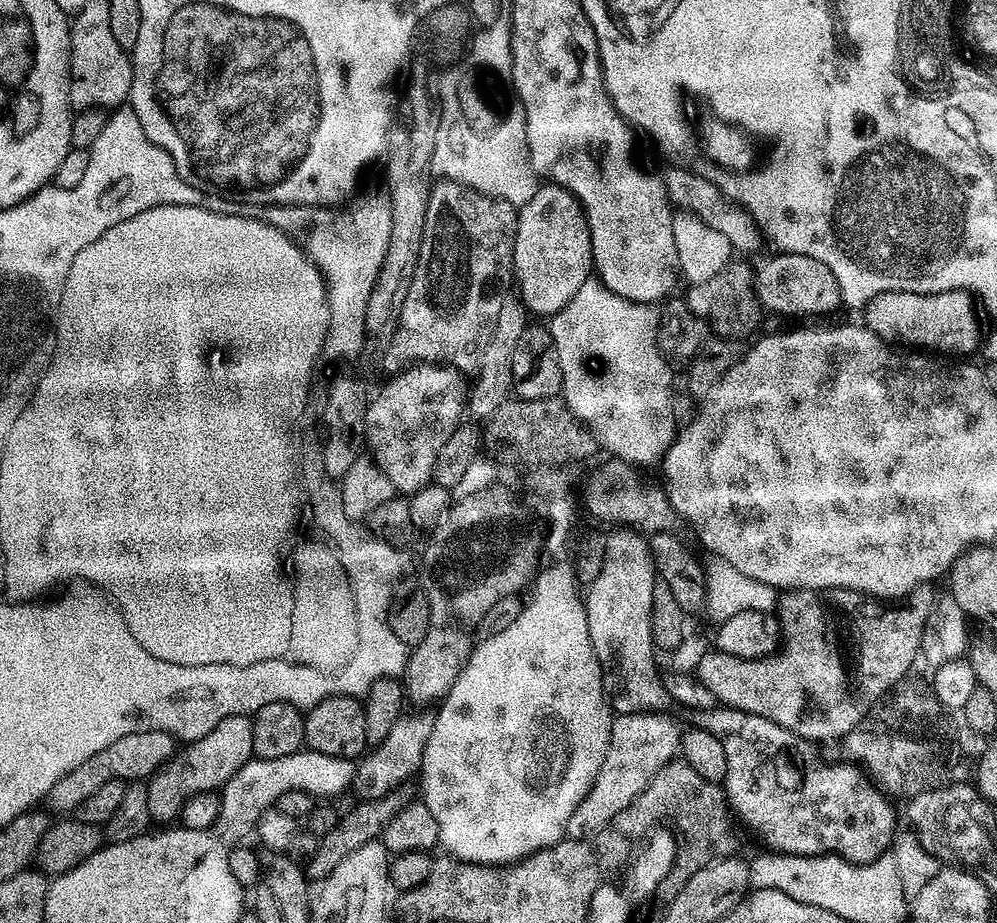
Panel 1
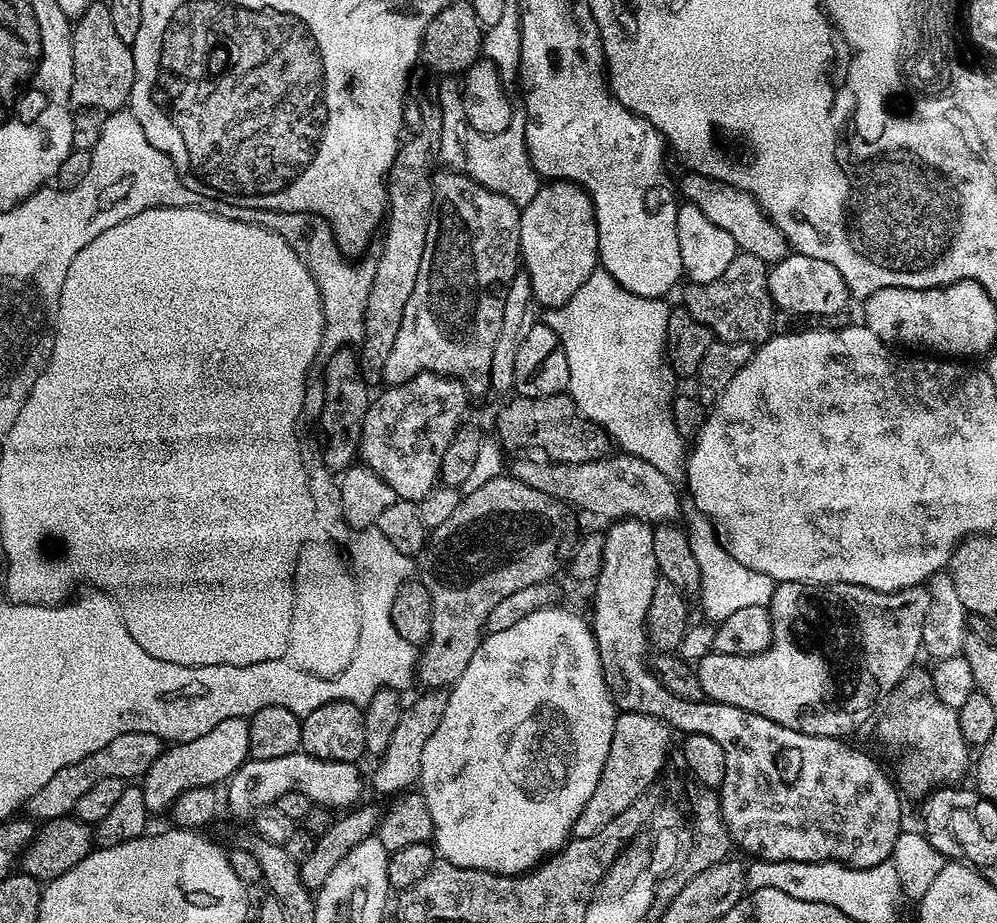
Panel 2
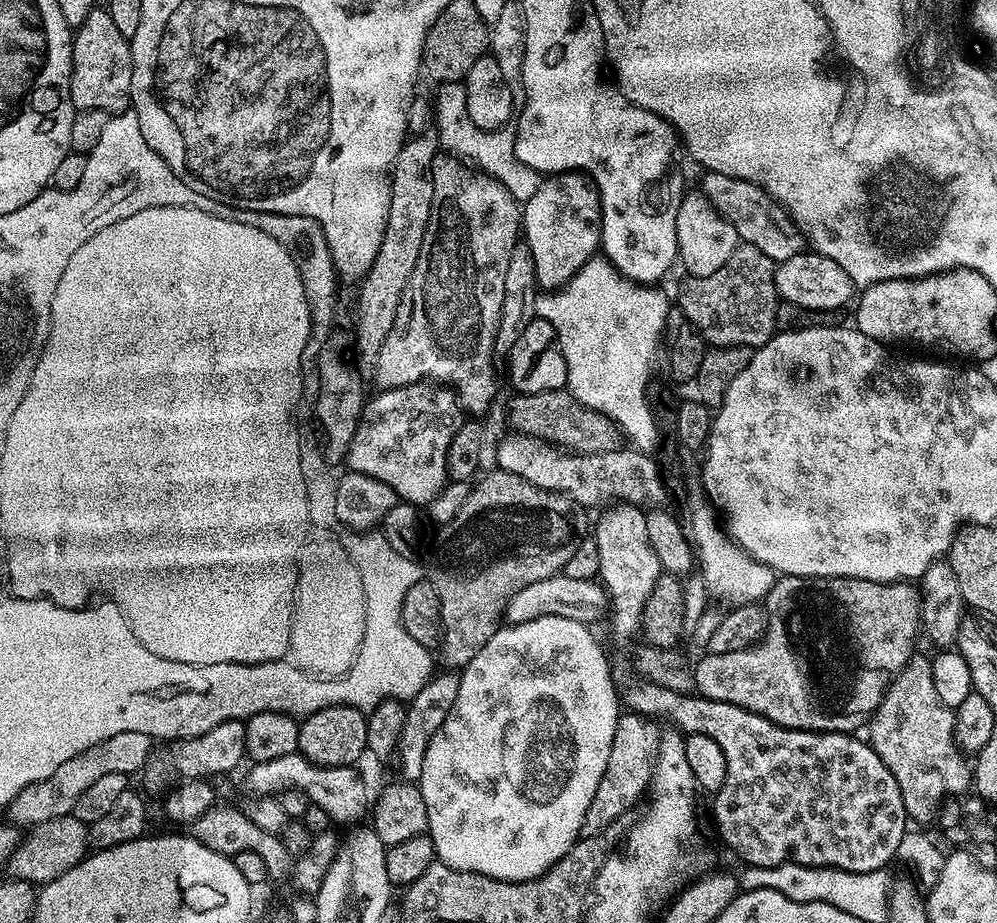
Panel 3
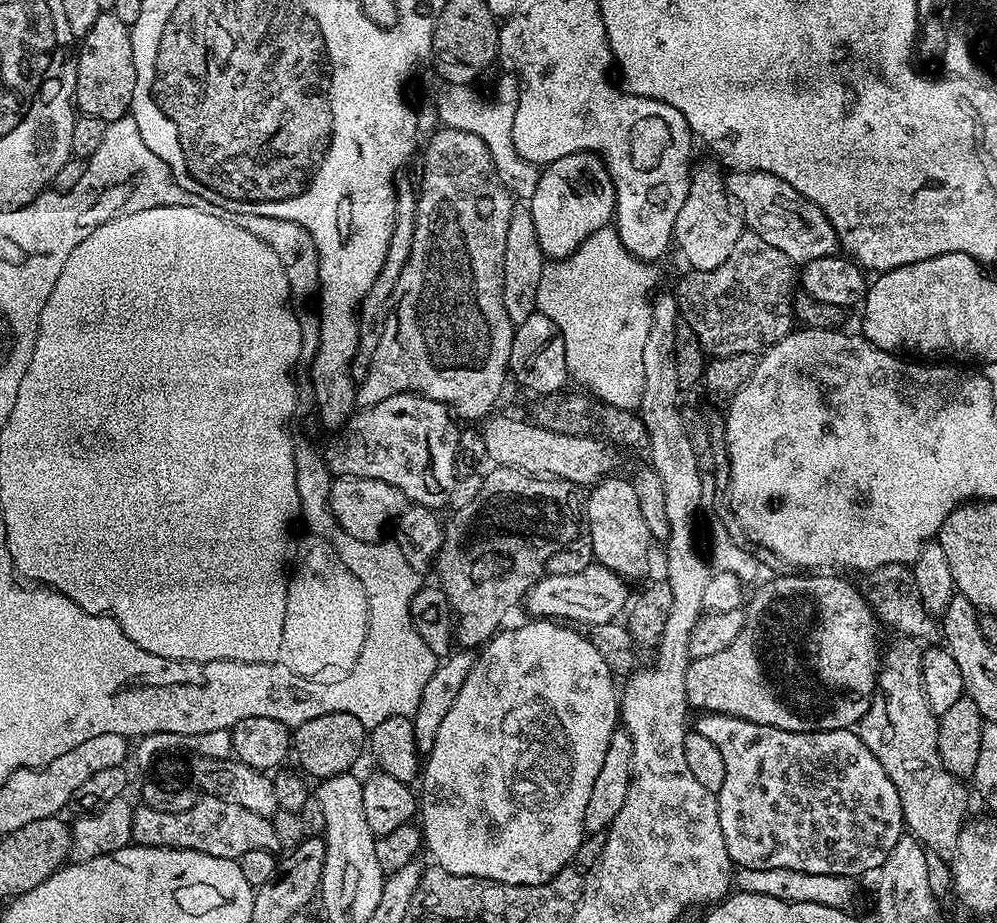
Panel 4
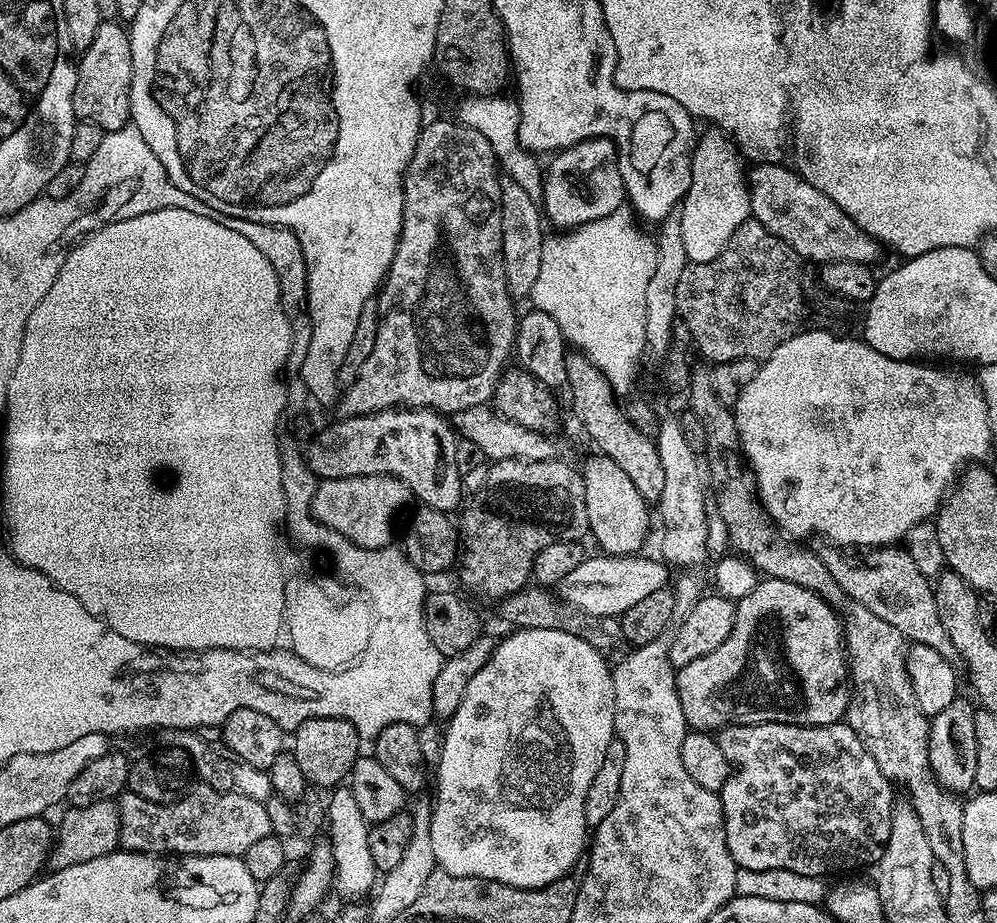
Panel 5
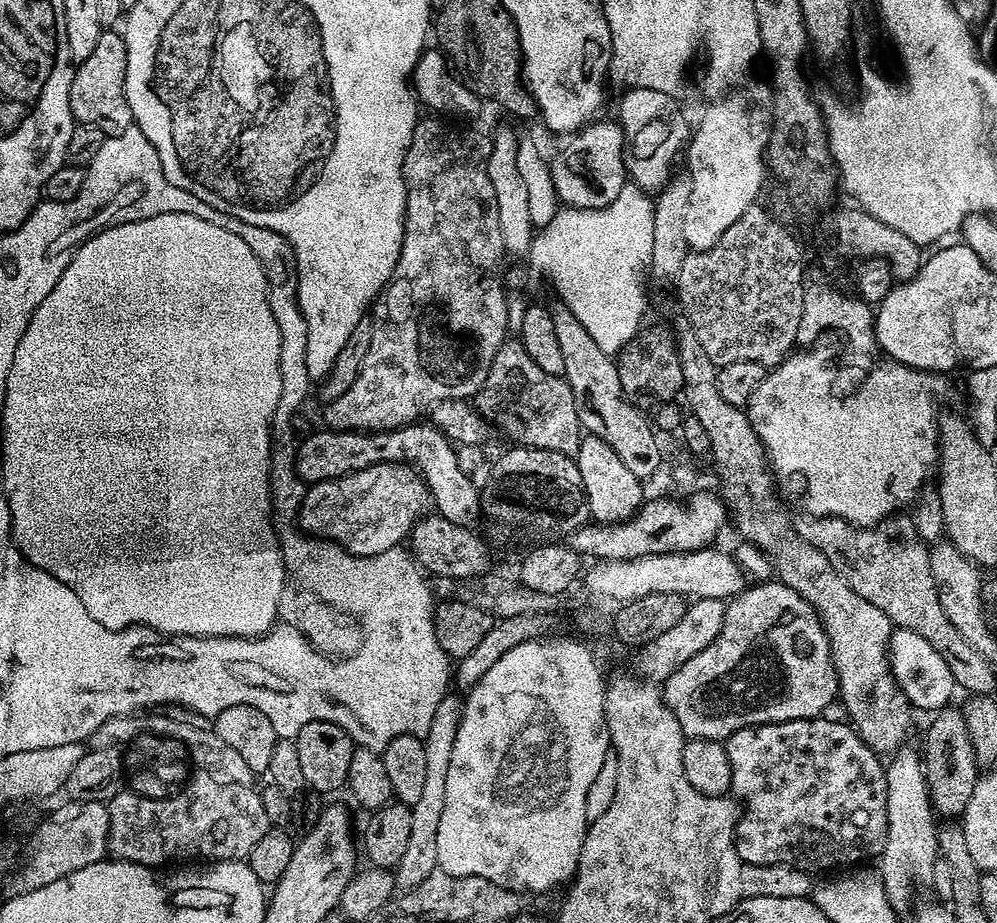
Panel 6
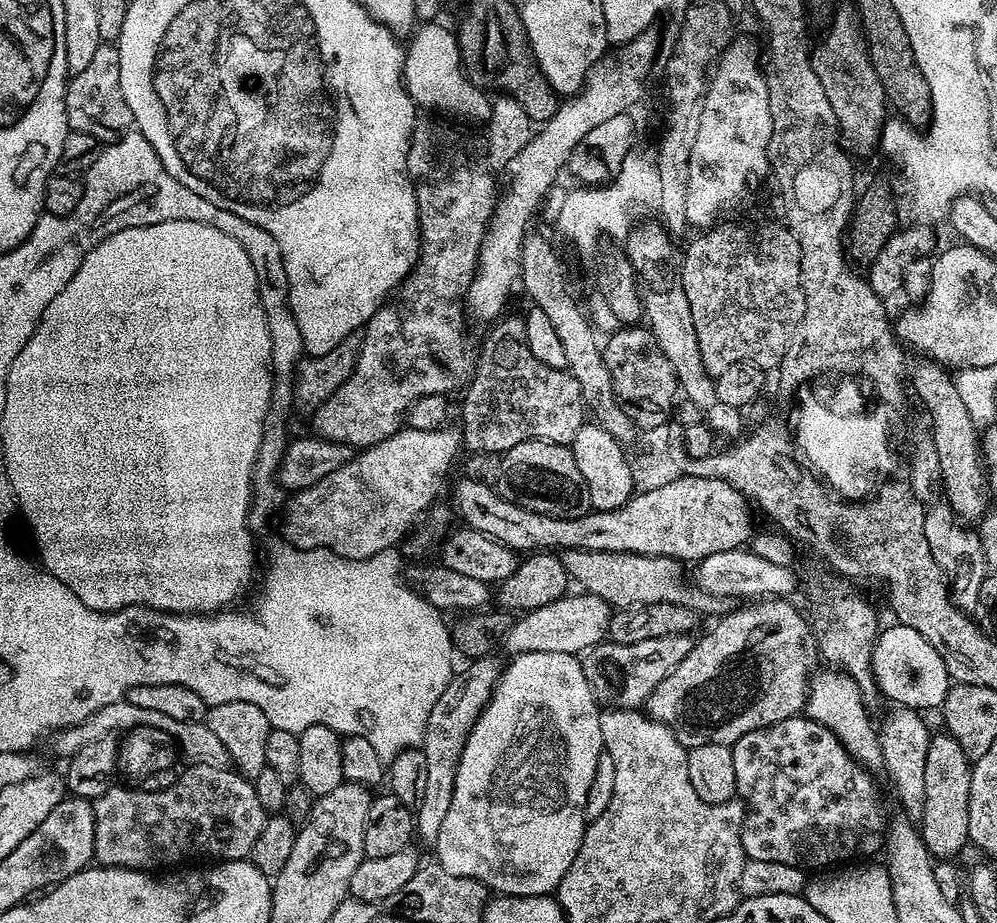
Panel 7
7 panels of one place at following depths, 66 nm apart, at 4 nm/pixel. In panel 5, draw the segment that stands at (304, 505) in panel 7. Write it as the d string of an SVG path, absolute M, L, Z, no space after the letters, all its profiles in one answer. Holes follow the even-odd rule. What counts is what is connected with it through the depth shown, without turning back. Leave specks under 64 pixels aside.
M351 476L337 480L320 480L316 486L312 514L319 524L346 534L350 542L363 548L387 548L393 543L396 515L410 501L408 487L393 476Z

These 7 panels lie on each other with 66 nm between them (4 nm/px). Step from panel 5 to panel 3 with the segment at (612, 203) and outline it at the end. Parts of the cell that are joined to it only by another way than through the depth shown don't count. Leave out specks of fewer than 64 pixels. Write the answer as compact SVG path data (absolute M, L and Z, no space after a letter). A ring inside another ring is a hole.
M557 172L541 179L534 198L522 204L522 240L527 244L536 267L536 283L541 289L554 290L567 282L601 247L600 192L584 172Z

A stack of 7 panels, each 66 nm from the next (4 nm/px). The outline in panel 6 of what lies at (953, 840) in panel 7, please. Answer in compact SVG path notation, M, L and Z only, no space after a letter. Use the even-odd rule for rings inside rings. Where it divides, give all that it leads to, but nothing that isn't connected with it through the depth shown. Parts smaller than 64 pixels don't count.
M954 707L941 708L931 717L933 720L924 732L924 748L922 747L928 798L932 801L935 815L940 818L958 818L963 815L980 777L980 765L970 742L970 730L966 730L964 713L959 707Z

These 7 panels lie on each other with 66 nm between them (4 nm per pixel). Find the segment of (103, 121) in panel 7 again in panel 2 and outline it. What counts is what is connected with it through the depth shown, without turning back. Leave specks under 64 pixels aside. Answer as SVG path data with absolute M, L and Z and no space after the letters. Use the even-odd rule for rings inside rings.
M93 2L74 22L72 29L72 103L77 109L97 108L109 114L131 101L134 58L129 44L118 38L107 3Z

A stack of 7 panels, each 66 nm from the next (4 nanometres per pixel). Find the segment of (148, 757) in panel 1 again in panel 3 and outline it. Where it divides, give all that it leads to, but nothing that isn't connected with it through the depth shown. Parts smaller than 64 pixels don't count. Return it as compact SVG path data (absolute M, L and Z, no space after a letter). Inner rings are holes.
M114 734L114 738L106 738L70 758L70 762L62 762L50 778L42 782L34 782L21 789L21 791L10 801L6 807L7 819L13 825L27 830L33 824L50 822L59 816L67 816L74 810L74 802L86 794L86 789L93 782L98 782L98 778L103 778L105 774L126 774L131 777L139 773L144 767L146 758L151 754L154 741L146 734Z

